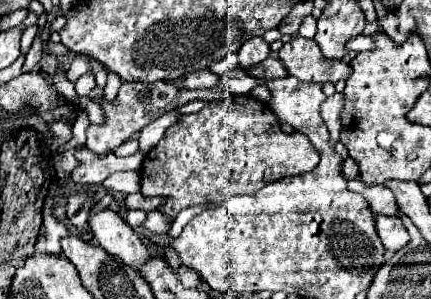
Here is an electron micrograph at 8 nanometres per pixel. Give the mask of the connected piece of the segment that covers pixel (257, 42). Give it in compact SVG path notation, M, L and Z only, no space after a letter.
M249 38L245 46L239 48L239 66L249 68L263 62L269 56L269 44L263 38Z

